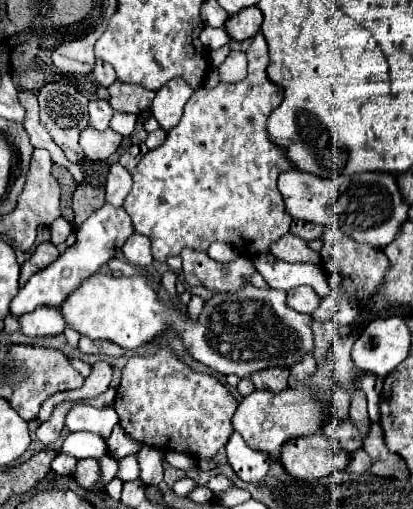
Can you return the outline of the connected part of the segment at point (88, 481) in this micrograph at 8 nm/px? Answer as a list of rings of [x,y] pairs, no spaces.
[[[89,458],[89,460],[79,460],[79,462],[77,462],[75,480],[82,488],[86,490],[93,488],[99,481],[99,476],[101,476],[99,464],[97,464],[93,458]]]

